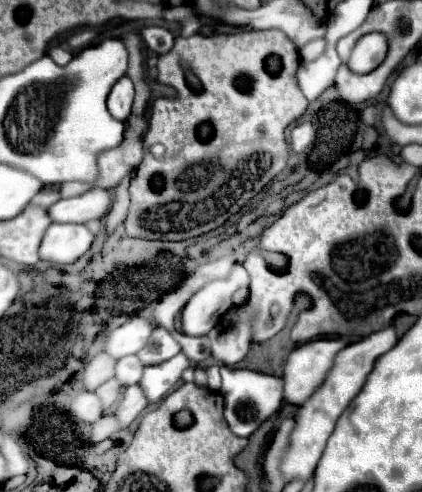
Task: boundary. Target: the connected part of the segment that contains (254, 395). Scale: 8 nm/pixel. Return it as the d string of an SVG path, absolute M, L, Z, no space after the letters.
M220 367L222 375L222 387L220 393L224 397L224 419L230 427L230 431L238 437L248 437L254 433L262 421L266 421L270 415L274 415L282 403L282 379L264 375L250 369L228 369Z

